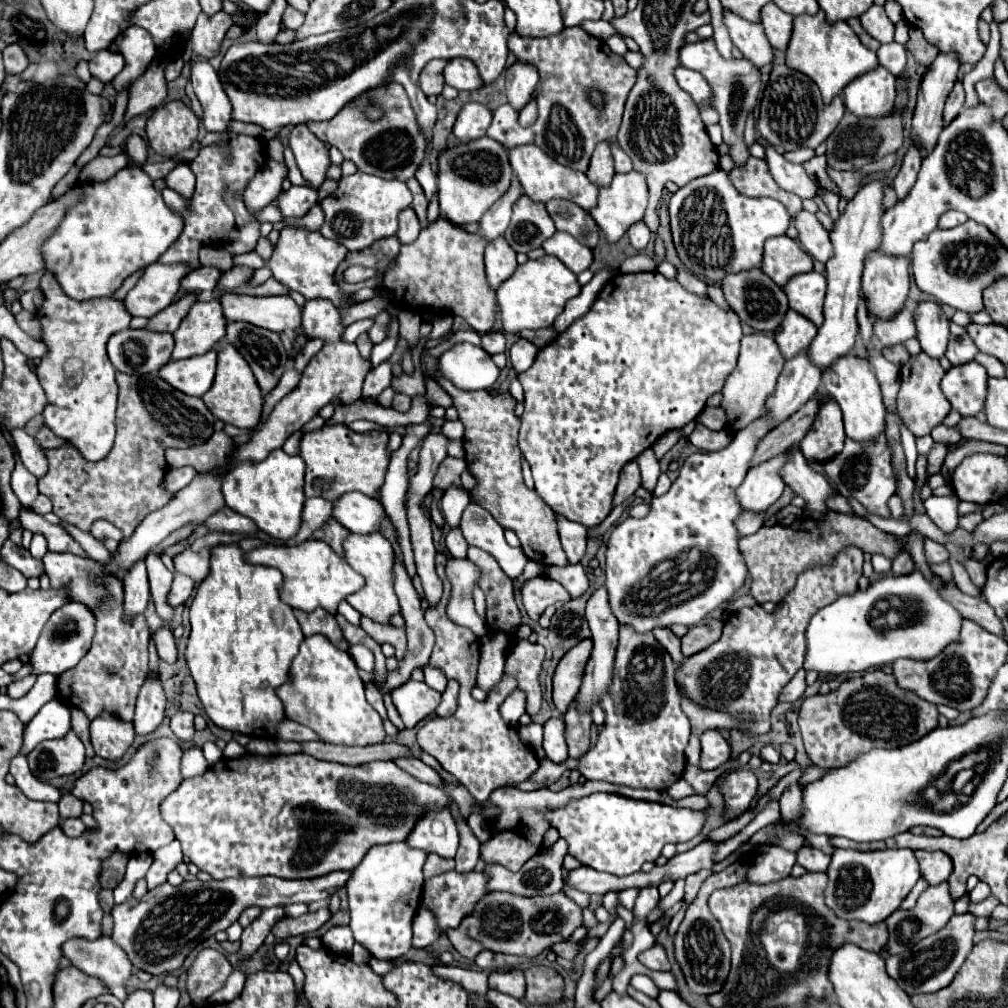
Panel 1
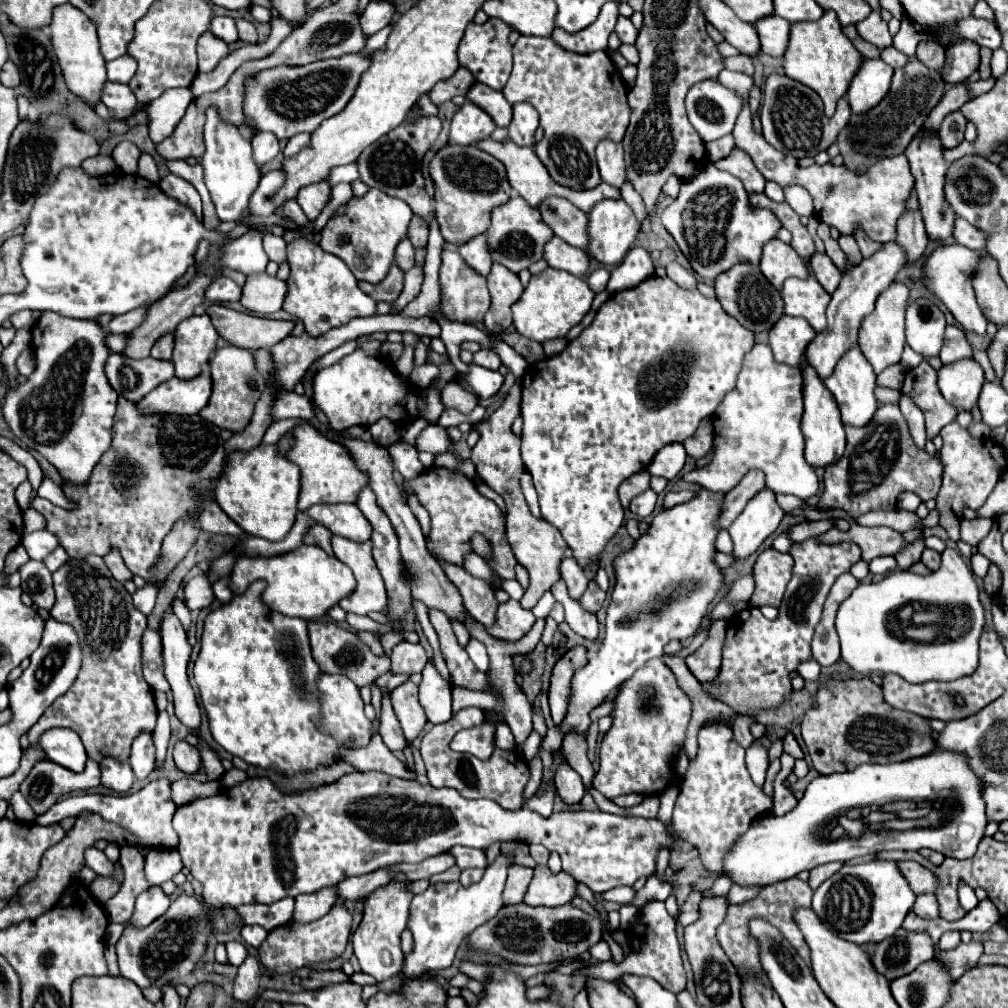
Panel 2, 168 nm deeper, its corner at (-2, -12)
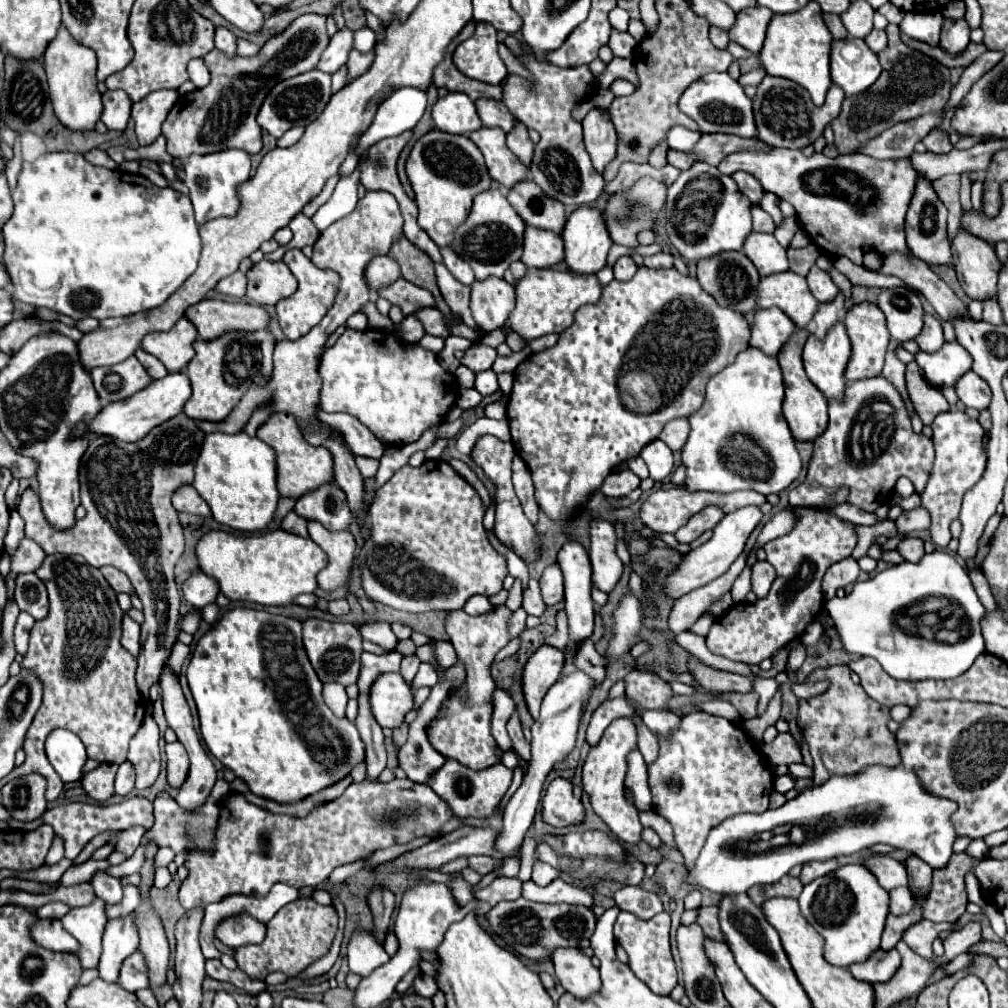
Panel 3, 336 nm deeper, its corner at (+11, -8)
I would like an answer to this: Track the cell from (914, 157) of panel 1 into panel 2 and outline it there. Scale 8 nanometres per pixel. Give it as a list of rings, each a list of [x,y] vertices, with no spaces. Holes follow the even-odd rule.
[[[920,210],[906,212],[898,220],[898,244],[906,252],[906,264],[914,264],[924,256],[924,250],[928,246],[924,222],[920,216]]]

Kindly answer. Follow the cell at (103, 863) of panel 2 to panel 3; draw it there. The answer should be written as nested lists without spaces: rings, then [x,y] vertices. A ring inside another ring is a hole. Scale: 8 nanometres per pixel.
[[[97,870],[91,876],[91,886],[93,886],[97,898],[105,900],[107,904],[117,904],[121,900],[121,896],[123,896],[119,880],[113,878],[113,876],[109,876],[105,870]]]

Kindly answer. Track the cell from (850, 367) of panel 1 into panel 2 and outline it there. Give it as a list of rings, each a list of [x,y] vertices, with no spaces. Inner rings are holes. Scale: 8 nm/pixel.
[[[858,346],[850,348],[836,364],[834,372],[824,380],[824,386],[834,394],[838,408],[842,412],[842,422],[844,424],[854,424],[854,426],[862,426],[866,422],[870,422],[870,418],[874,416],[874,412],[878,410],[878,400],[874,396],[874,388],[876,388],[876,374],[872,370],[872,364],[866,360],[866,356],[862,354],[862,350]]]

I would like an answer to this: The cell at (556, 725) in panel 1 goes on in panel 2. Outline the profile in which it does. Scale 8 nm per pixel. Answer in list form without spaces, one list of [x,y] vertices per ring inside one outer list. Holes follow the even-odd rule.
[[[564,762],[558,766],[558,772],[556,772],[556,792],[564,804],[578,804],[586,794],[586,788],[580,776]]]

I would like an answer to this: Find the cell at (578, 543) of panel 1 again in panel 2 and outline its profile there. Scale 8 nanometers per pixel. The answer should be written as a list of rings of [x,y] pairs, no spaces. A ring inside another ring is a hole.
[[[574,558],[562,560],[560,574],[562,574],[562,580],[564,580],[566,586],[568,586],[570,598],[578,600],[578,598],[584,594],[584,590],[588,588],[588,578],[586,578],[586,574],[578,568],[578,564],[576,564]]]

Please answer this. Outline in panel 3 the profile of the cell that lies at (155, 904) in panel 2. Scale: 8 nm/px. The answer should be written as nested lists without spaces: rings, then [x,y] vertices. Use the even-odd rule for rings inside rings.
[[[133,912],[125,918],[109,920],[103,934],[99,976],[107,982],[117,982],[121,962],[135,950],[137,950],[137,926],[133,924]]]

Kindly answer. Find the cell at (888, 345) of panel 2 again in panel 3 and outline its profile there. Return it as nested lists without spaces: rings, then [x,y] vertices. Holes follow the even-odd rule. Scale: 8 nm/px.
[[[873,302],[855,304],[847,312],[843,324],[847,328],[847,334],[849,334],[851,346],[853,346],[853,356],[851,356],[849,366],[845,370],[847,380],[849,382],[855,382],[855,380],[879,376],[881,370],[883,370],[883,364],[885,364],[885,354],[887,354],[889,342],[891,342],[891,336],[889,336],[887,324],[885,324],[885,314],[881,312],[881,308],[877,308],[877,304],[873,304]]]

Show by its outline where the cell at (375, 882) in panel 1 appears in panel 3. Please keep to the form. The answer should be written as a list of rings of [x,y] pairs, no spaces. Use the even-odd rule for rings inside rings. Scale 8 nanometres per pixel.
[[[357,928],[347,944],[347,960],[349,970],[359,976],[369,976],[375,968],[389,960],[383,944],[373,936],[373,932]]]

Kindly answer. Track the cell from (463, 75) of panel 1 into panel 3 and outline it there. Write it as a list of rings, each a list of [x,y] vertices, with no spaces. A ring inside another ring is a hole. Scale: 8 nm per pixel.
[[[481,98],[481,100],[475,100],[475,106],[477,106],[477,112],[479,112],[483,126],[489,126],[489,128],[497,126],[497,128],[503,128],[505,132],[509,132],[513,128],[515,118],[511,120],[511,114],[501,100]]]

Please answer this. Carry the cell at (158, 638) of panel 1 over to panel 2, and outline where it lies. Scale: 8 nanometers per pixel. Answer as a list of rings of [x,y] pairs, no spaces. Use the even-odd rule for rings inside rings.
[[[146,628],[146,632],[142,634],[142,670],[144,670],[146,682],[154,690],[162,690],[162,692],[170,690],[170,684],[164,680],[164,672],[162,672],[160,632],[152,628]]]

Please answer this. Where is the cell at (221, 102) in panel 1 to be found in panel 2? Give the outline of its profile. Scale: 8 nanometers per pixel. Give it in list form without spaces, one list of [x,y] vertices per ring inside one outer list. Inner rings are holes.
[[[210,108],[206,116],[208,116],[206,128],[204,128],[206,154],[200,160],[204,168],[204,182],[212,196],[218,220],[240,220],[240,216],[248,208],[250,196],[258,188],[262,174],[260,174],[258,164],[252,158],[250,138],[242,134],[240,130],[236,130],[232,124],[222,122],[222,118],[216,114],[216,108]]]

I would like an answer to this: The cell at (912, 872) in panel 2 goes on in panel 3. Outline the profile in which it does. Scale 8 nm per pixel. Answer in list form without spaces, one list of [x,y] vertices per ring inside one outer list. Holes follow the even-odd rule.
[[[871,856],[865,864],[879,880],[879,884],[885,888],[885,890],[893,890],[893,888],[899,888],[899,886],[907,886],[907,872],[903,868],[901,862],[897,862],[895,858],[891,856]]]

